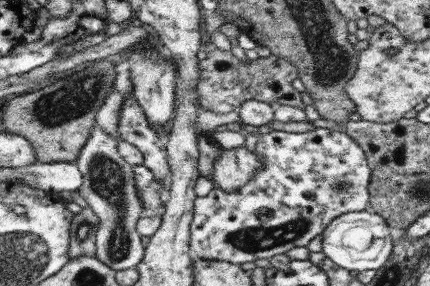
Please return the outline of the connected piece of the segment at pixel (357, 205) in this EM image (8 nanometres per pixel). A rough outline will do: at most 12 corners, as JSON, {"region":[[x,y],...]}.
{"region":[[341,128],[259,137],[261,169],[198,197],[197,258],[307,247],[370,206]]}

